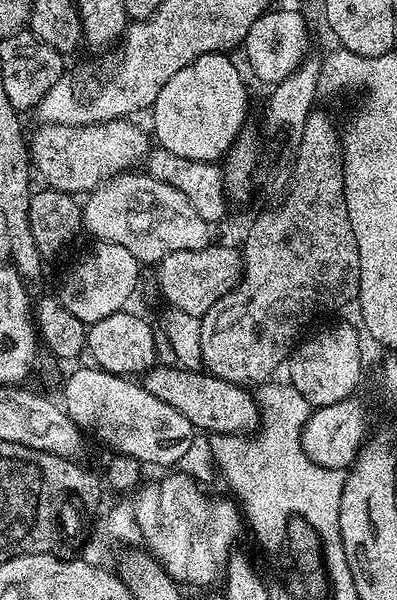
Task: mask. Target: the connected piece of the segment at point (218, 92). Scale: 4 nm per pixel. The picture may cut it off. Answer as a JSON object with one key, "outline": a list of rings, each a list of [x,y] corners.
{"outline":[[[207,53],[198,59],[194,59],[194,63],[190,63],[190,67],[182,67],[182,71],[178,71],[178,75],[174,75],[174,79],[170,79],[166,83],[166,87],[162,87],[162,95],[158,95],[156,104],[150,110],[152,116],[152,125],[156,128],[154,131],[155,140],[158,142],[159,148],[166,151],[174,151],[174,155],[182,155],[182,159],[194,159],[195,161],[211,161],[219,162],[221,158],[227,154],[228,150],[236,141],[236,138],[241,136],[244,125],[244,116],[248,113],[248,89],[244,86],[244,81],[240,78],[240,69],[231,61],[231,56],[228,53]]]}

